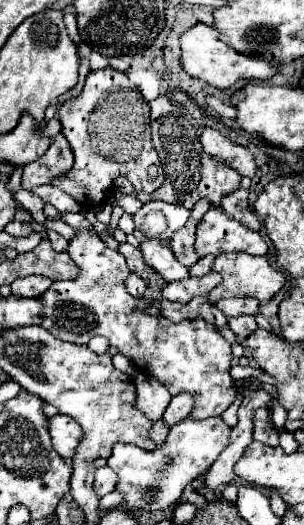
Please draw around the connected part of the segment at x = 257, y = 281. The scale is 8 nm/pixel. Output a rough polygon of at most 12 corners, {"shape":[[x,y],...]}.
{"shape":[[229,252],[215,258],[223,282],[209,294],[269,302],[285,274],[265,256]]}

